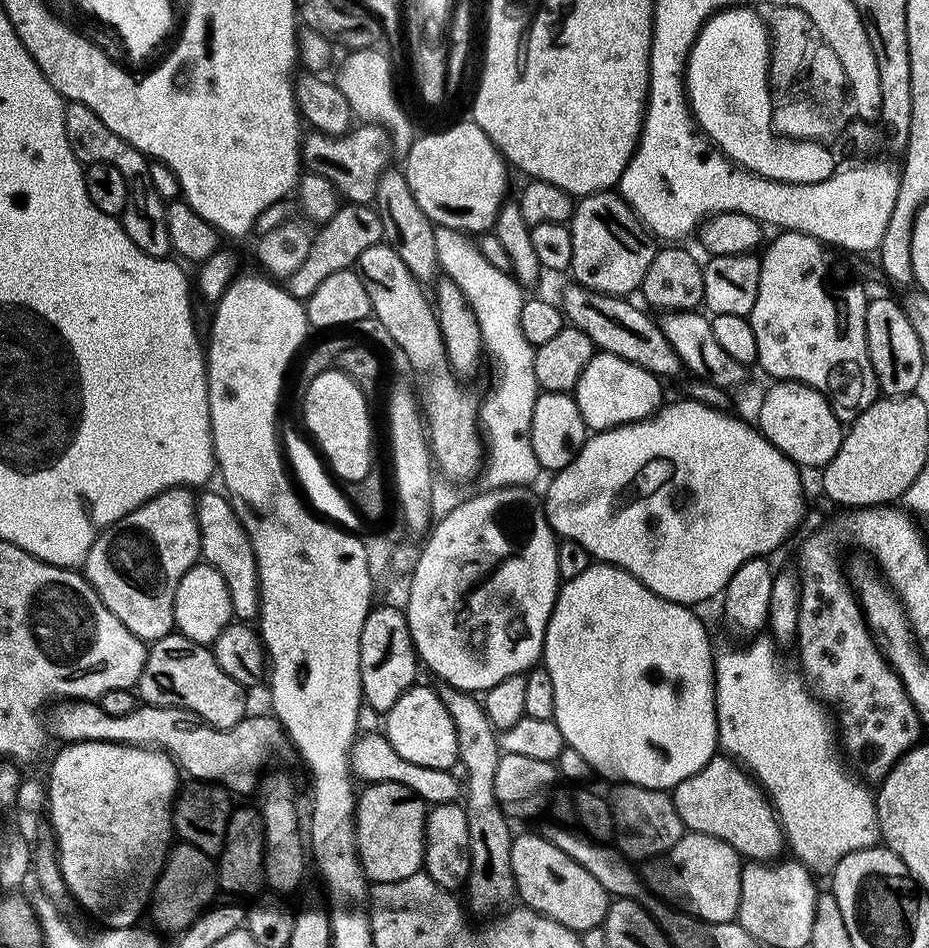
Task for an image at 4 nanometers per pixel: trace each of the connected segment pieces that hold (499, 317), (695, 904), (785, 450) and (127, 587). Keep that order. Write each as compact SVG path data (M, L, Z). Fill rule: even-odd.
M436 226L433 232L439 271L443 273L443 275L448 276L454 284L462 290L462 294L466 294L466 302L470 302L470 310L474 310L474 318L478 318L478 330L482 330L484 351L489 357L492 355L492 360L496 363L496 389L494 389L488 397L483 397L480 406L480 427L483 435L486 437L486 459L482 465L482 480L485 480L485 485L487 485L488 488L509 488L515 484L521 486L531 485L533 483L531 480L535 478L536 472L539 473L541 471L538 458L534 458L534 446L530 444L530 422L534 414L534 402L536 401L538 393L541 391L541 386L539 382L535 380L534 360L536 348L528 341L526 334L522 332L522 306L526 299L525 289L516 280L515 276L508 272L498 270L498 266L493 266L491 262L486 262L486 254L482 254L479 243L477 243L475 239L469 238L465 233L458 231L456 228L441 228Z
M685 831L682 839L669 852L659 857L656 866L656 880L664 884L663 895L681 900L685 904L681 905L691 915L710 922L736 920L738 902L742 894L744 864L734 846L718 838L710 838L710 834Z
M776 382L767 389L765 401L762 403L758 427L761 434L775 448L782 450L782 454L789 456L796 465L804 470L807 470L807 468L820 470L823 469L825 464L830 463L834 458L834 454L838 454L845 433L842 422L834 414L832 403L817 388L795 382Z
M184 486L168 488L126 514L126 518L111 524L97 536L82 565L83 575L98 598L102 598L105 606L116 615L118 622L122 622L122 626L126 626L126 630L130 630L130 634L145 642L158 641L173 631L172 596L186 570L193 568L201 559L200 531L196 517L197 497L188 492L191 491Z

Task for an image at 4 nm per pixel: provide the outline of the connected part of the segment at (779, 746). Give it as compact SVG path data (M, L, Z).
M753 639L749 648L738 648L721 656L719 653L715 657L718 744L751 773L763 788L764 795L772 801L790 852L792 848L791 855L813 873L828 874L846 854L875 848L881 843L876 797L867 783L861 782L855 775L852 777L844 769L842 761L832 760L834 728L828 725L825 705L813 695L799 671L787 672L780 668L776 661L777 645L771 639L760 639Z

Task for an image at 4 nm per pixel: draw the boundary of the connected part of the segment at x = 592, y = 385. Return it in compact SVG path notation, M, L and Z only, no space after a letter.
M597 351L582 370L574 395L578 410L582 410L584 425L593 433L598 433L647 420L660 411L666 400L660 384L663 384L661 377L655 376L650 370L642 370L642 366L634 362L626 362L626 358L618 358L618 354Z

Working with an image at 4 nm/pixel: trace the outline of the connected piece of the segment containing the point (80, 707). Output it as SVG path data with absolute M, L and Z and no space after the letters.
M65 700L57 703L50 712L50 732L64 744L77 744L87 740L132 744L135 748L155 748L167 754L173 765L181 768L193 781L221 784L237 797L256 788L264 763L282 740L280 721L271 714L245 715L232 728L211 728L190 710L174 706L137 703L130 714L106 714L94 700Z

